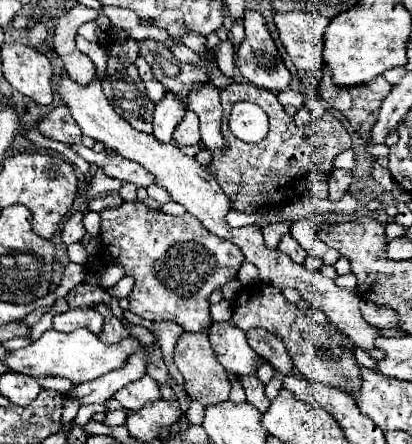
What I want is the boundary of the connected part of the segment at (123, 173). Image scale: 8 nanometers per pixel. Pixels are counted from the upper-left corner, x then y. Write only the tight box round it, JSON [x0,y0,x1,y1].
[72,146,154,188]

